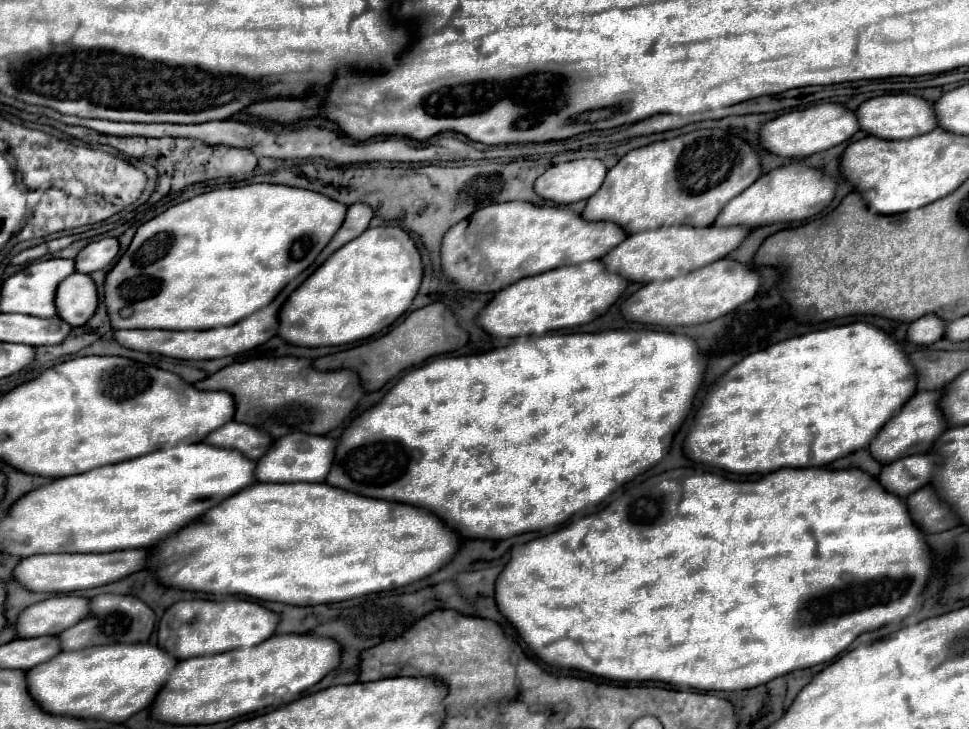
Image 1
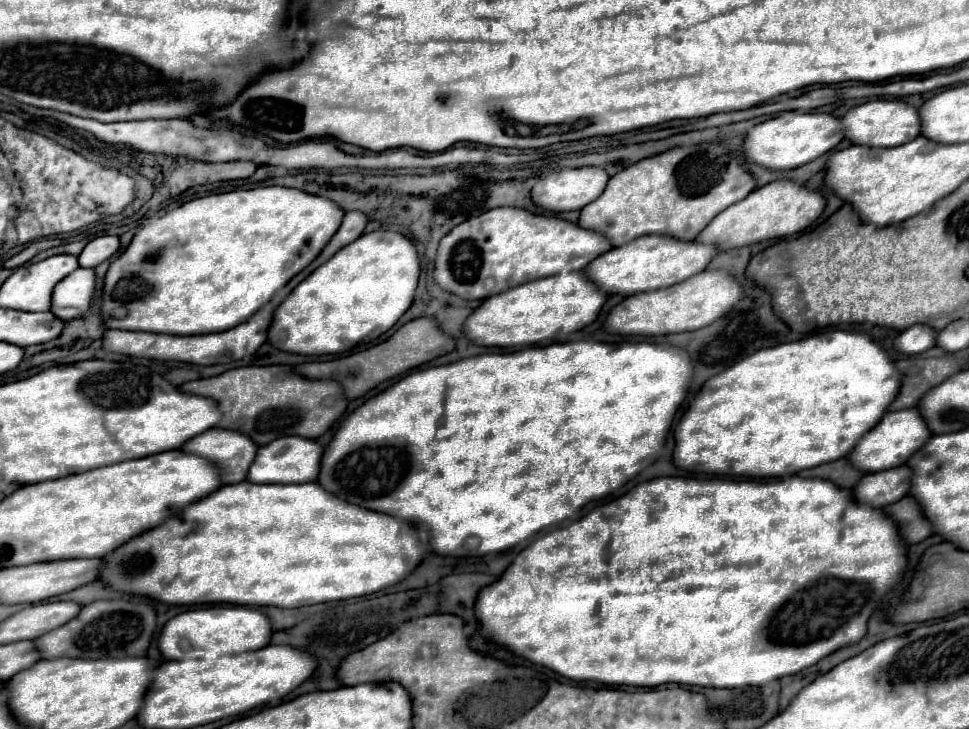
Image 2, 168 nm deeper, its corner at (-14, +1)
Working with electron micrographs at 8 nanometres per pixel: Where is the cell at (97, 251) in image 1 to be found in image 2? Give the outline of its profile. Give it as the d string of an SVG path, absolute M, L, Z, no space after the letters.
M99 236L91 240L85 250L79 254L79 264L83 268L95 268L101 262L113 258L119 252L119 238L117 236Z

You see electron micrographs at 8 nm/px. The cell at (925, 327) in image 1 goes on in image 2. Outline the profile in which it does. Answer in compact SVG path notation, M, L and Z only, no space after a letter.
M915 324L895 340L895 348L905 354L921 354L935 346L935 334L937 332L933 328L925 324Z

